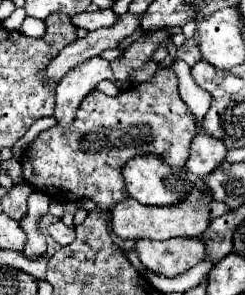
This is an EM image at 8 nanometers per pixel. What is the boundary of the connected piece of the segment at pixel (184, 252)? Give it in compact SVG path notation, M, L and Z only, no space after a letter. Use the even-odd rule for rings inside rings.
M166 239L166 241L136 241L136 253L144 267L176 277L204 259L204 243L200 239Z

